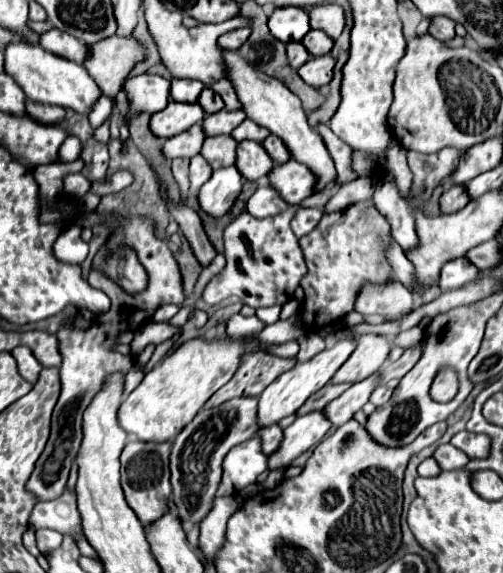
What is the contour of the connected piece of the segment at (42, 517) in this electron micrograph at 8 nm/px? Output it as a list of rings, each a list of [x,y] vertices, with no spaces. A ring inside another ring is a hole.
[[[65,489],[63,495],[53,501],[39,501],[31,513],[29,527],[33,531],[47,527],[47,529],[59,531],[61,535],[71,535],[75,537],[75,543],[81,549],[81,555],[87,555],[87,557],[97,555],[81,531],[81,515],[77,509],[75,491],[71,489]]]

